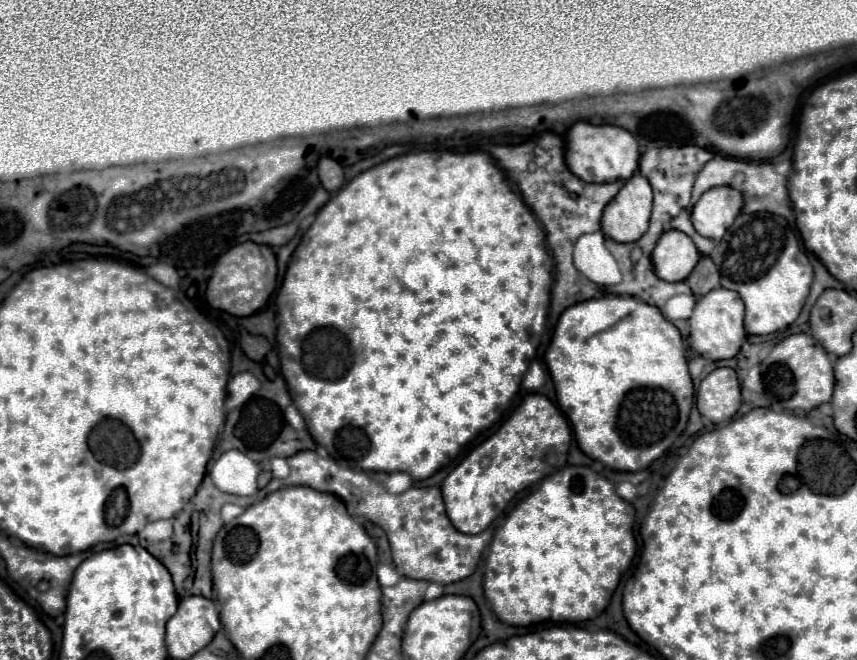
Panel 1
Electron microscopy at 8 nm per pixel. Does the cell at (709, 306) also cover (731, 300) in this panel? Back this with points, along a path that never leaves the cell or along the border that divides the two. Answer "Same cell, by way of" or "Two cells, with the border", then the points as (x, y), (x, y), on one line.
Same cell, by way of (718, 297)

